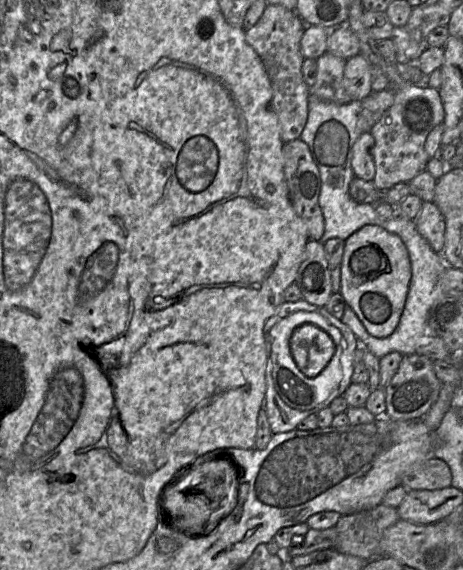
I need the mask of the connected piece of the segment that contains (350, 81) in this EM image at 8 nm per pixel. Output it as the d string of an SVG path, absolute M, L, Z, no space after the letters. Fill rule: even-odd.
M362 53L346 61L344 88L351 101L362 101L373 92L371 88L371 69L371 63Z

